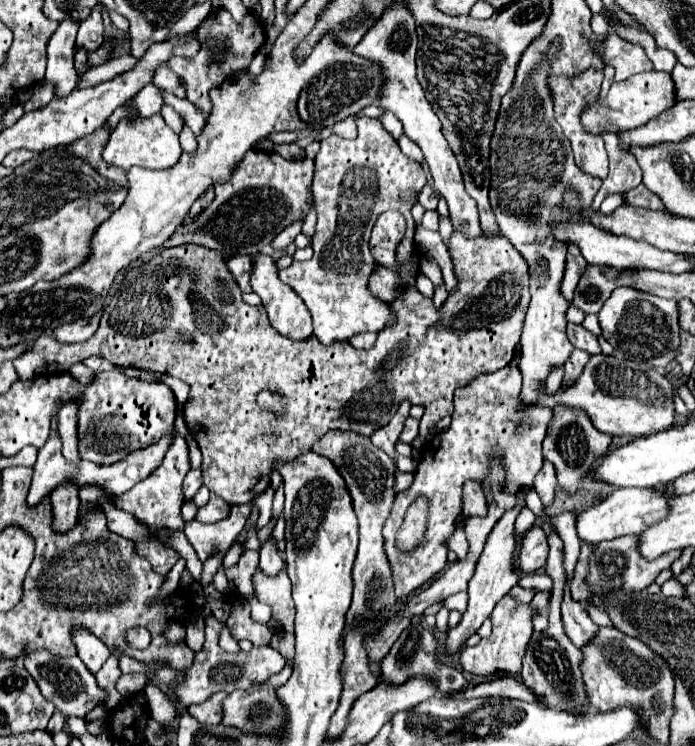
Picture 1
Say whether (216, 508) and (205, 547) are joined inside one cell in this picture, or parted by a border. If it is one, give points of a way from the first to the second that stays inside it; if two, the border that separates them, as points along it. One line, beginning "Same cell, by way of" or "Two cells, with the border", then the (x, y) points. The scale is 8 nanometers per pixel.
Two cells, with the border (194, 520), (203, 523), (219, 522), (220, 520), (226, 519), (228, 517), (228, 514), (230, 514), (231, 506)

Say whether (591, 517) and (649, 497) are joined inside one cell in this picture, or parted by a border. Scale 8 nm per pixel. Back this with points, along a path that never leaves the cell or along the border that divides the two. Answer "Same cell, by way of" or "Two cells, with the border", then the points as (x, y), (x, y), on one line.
Same cell, by way of (615, 519)

